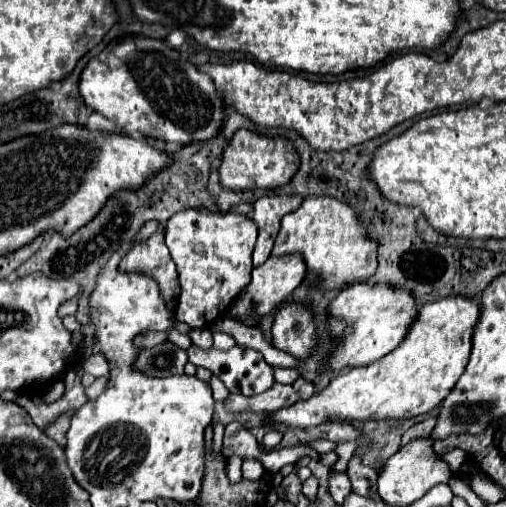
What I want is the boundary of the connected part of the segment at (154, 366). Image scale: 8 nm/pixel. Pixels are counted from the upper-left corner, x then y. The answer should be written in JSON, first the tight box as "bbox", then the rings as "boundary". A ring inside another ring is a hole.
{"bbox":[132,341,186,377],"boundary":[[[164,341],[152,349],[140,349],[132,367],[150,377],[170,377],[184,373],[186,363],[186,351],[172,345],[170,341]]]}

